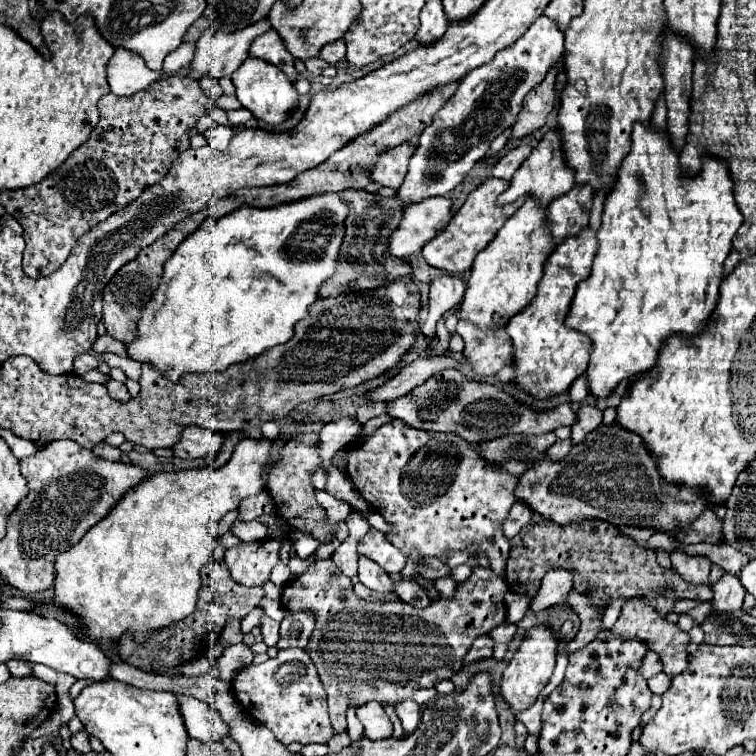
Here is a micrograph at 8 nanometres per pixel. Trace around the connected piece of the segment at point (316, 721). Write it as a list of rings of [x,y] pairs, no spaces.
[[[304,649],[278,651],[278,655],[266,663],[248,665],[234,679],[234,693],[244,711],[254,721],[264,723],[284,745],[328,743],[334,735],[324,687],[318,679],[314,663]]]

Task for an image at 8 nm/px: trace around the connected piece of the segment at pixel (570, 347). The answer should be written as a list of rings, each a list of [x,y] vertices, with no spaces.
[[[590,227],[584,229],[584,235],[568,239],[568,243],[556,247],[544,265],[544,277],[538,283],[536,299],[506,325],[514,347],[512,355],[516,373],[512,381],[516,387],[536,399],[550,399],[554,395],[566,393],[572,381],[584,373],[584,367],[588,367],[588,351],[592,351],[592,343],[588,343],[586,335],[568,329],[564,325],[564,317],[568,315],[576,285],[590,275],[596,247],[598,239]]]

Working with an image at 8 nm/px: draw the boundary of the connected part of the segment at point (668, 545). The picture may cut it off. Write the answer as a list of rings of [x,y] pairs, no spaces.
[[[664,533],[652,535],[650,541],[648,541],[648,547],[650,547],[650,549],[664,549],[664,551],[668,551],[668,553],[678,551],[678,543],[674,543],[674,541],[672,541],[668,535],[664,535]]]

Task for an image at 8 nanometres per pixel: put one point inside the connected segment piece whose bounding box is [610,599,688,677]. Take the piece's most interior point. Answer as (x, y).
(637, 621)

